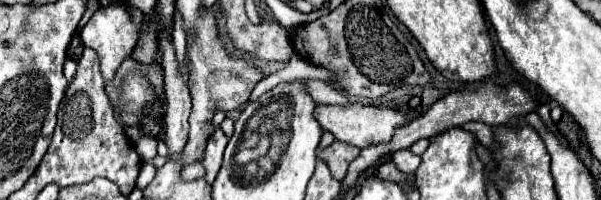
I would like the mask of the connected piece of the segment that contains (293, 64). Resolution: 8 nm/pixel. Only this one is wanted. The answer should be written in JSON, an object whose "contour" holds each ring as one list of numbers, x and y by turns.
{"contour":[[296,52,292,54,290,62,276,74,270,74,266,80,260,80,256,84,256,88,252,90,252,98,250,100,256,100,262,92,278,86,280,82,284,80,294,80,294,78,306,78,306,80,326,80,326,82,332,82,334,80,334,72,324,68,324,66,312,66,310,62,306,62,302,56,298,56]]}

